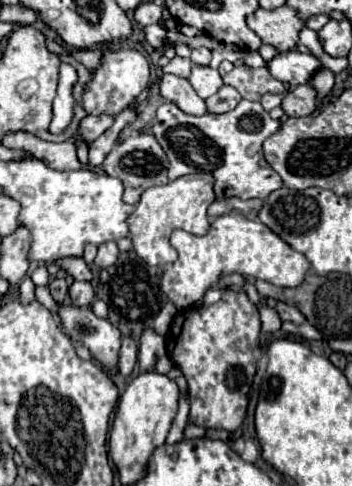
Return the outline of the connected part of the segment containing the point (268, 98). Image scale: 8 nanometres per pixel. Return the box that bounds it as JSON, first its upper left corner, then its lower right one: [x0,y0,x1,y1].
[260,89,290,112]

